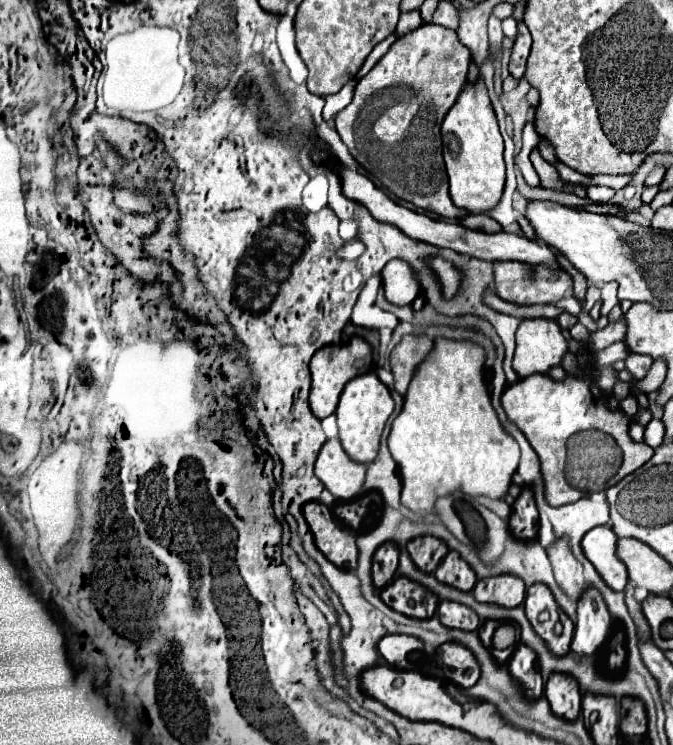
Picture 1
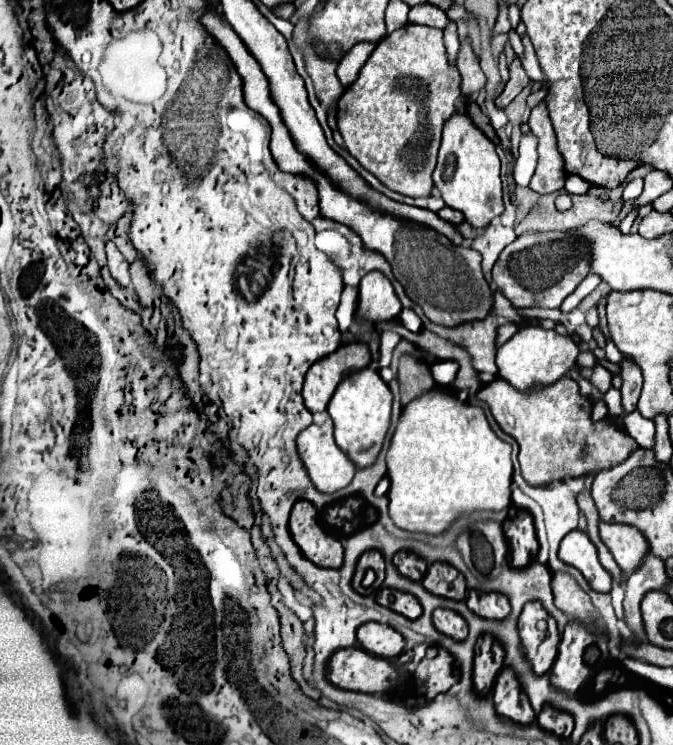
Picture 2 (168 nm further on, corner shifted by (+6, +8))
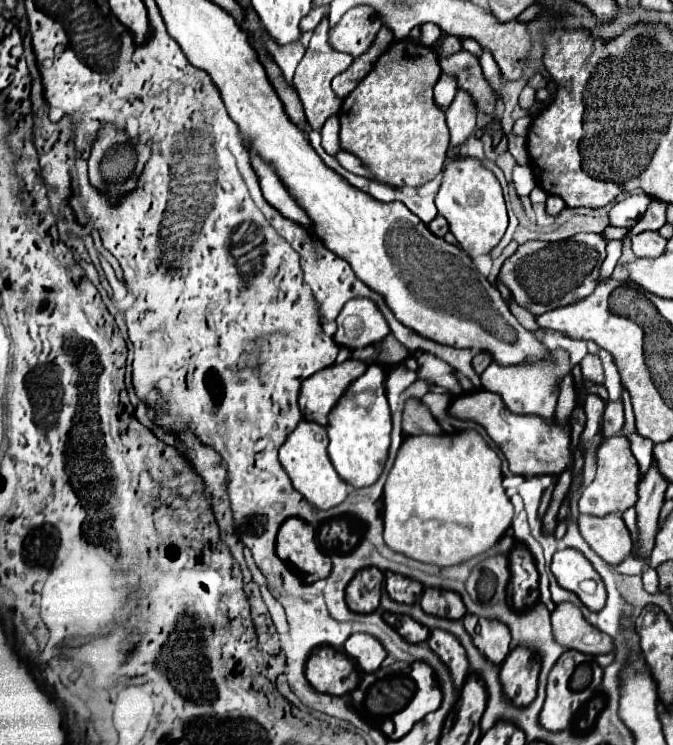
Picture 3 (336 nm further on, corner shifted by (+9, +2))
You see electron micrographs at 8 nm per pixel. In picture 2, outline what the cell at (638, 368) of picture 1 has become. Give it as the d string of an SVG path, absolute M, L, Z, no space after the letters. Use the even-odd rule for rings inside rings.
M623 360L621 364L621 376L623 376L623 386L621 386L621 406L625 412L633 412L637 408L637 400L641 394L641 368L633 364L631 360Z

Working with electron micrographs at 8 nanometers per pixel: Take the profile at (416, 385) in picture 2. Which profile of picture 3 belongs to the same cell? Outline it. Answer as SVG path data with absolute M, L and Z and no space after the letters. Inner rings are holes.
M418 398L406 400L404 410L402 410L402 430L404 434L422 434L422 432L442 434L442 428L430 414L428 406L424 406L422 400Z

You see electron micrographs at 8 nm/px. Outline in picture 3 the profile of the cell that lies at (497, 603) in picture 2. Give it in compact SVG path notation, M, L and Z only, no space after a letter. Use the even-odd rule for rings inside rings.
M466 614L462 622L472 636L476 648L494 664L502 664L510 652L510 630L506 628L506 624L474 614Z

